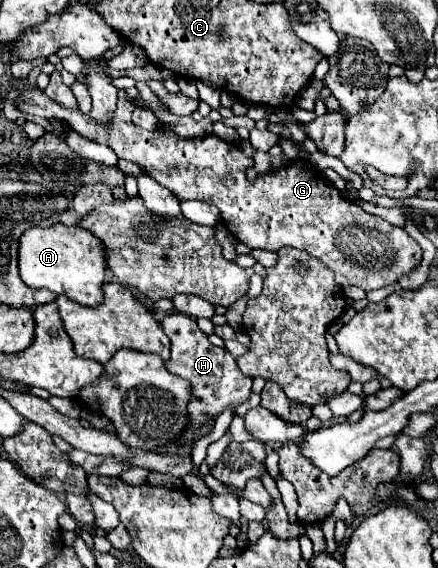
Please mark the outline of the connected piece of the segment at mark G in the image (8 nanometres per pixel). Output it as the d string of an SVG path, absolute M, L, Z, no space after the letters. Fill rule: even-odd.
M26 82L22 102L16 98L16 106L28 116L60 118L78 134L110 146L118 158L142 166L150 178L160 186L166 186L180 202L204 200L216 204L226 228L248 248L278 250L282 246L292 246L304 250L322 260L332 272L346 276L352 286L360 286L366 292L398 284L400 278L412 274L422 260L420 244L408 236L404 228L392 226L384 218L364 212L340 190L328 186L320 172L300 164L298 160L276 172L258 174L254 170L254 160L246 156L240 146L218 136L180 138L166 126L152 132L138 128L130 120L132 102L122 88L118 90L118 108L112 124L106 128L98 126L78 110L58 106L46 98L40 88L30 90Z

